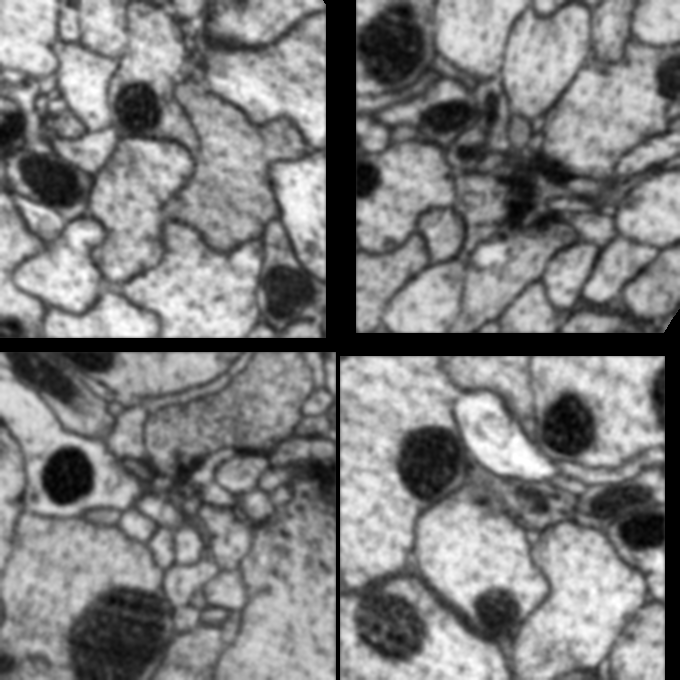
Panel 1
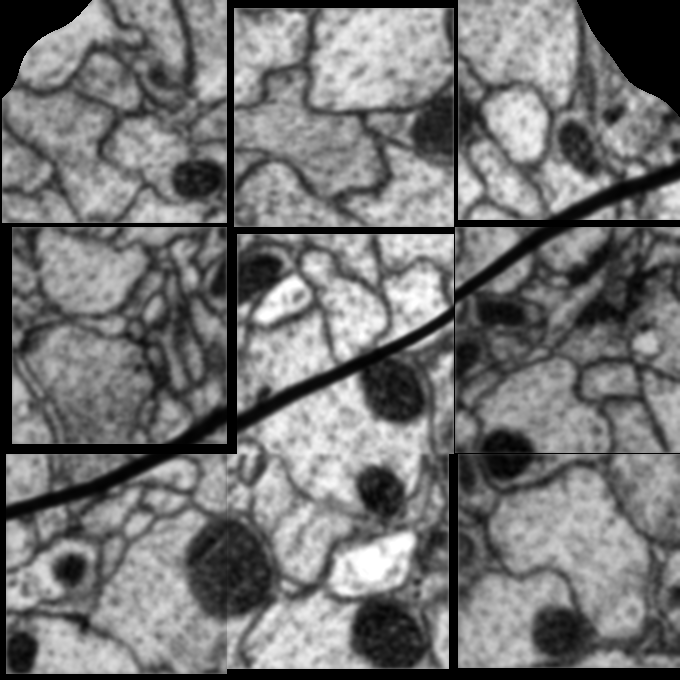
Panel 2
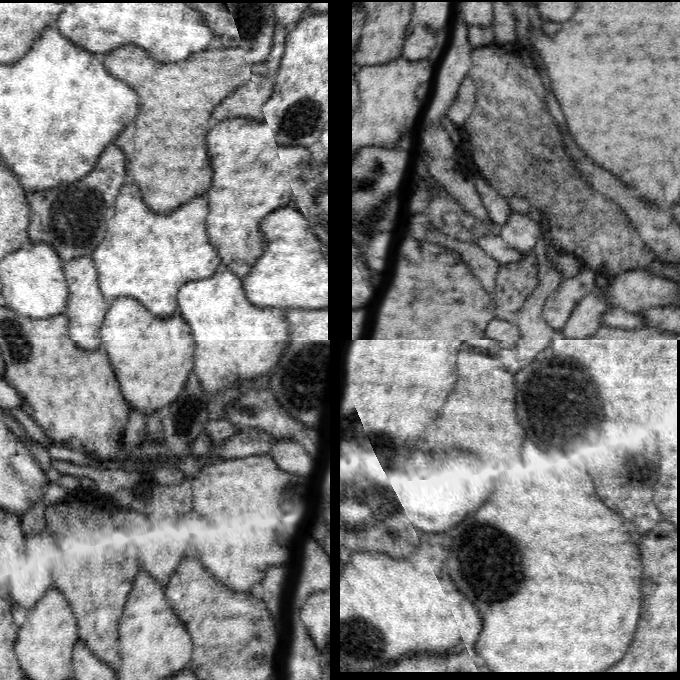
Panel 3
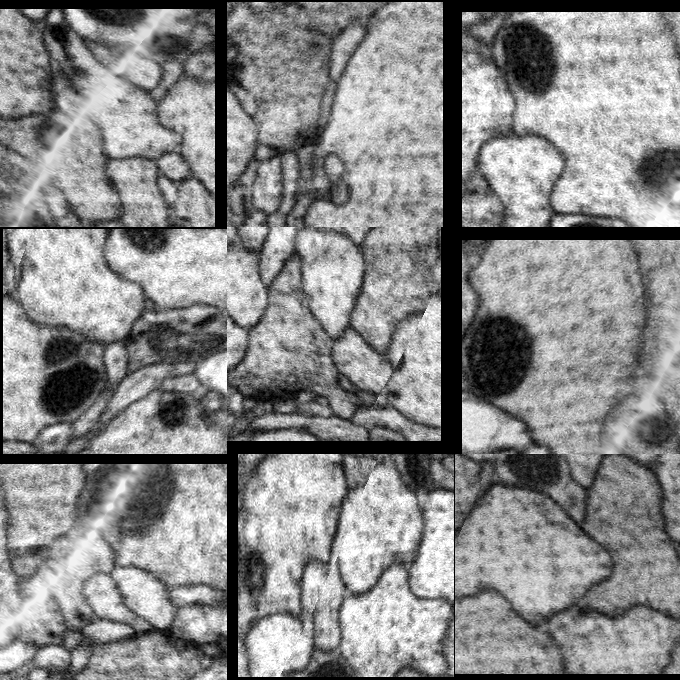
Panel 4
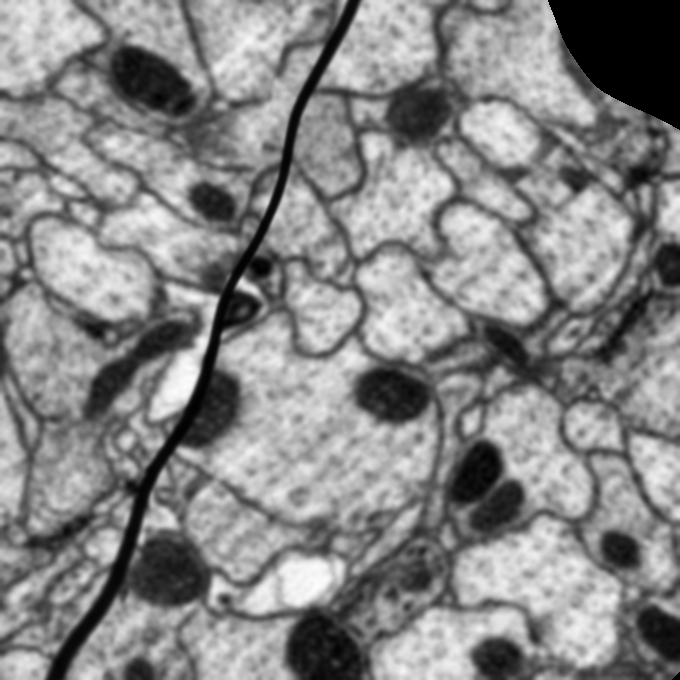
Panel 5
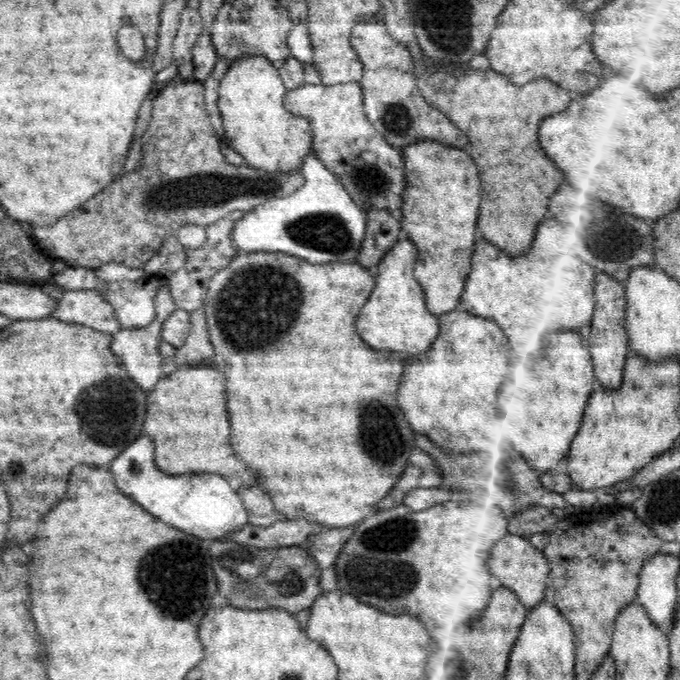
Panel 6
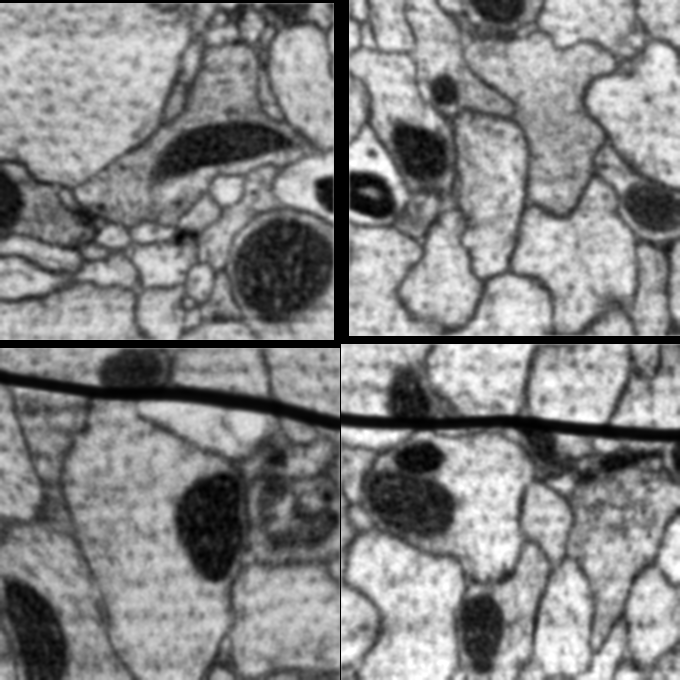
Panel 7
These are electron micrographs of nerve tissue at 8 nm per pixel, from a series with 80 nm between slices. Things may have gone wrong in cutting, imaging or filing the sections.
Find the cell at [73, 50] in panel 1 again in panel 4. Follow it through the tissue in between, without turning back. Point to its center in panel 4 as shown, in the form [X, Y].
[125, 113]

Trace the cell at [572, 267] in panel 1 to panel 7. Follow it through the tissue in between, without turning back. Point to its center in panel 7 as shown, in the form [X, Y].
[679, 554]

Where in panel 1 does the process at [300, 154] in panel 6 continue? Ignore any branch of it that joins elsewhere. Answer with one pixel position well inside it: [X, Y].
[25, 5]

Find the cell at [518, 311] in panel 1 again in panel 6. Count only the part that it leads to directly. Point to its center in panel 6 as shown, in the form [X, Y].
[641, 652]

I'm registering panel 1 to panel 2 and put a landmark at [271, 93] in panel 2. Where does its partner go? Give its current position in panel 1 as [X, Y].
[269, 136]

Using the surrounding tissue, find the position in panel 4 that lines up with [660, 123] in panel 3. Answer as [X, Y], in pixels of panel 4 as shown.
[431, 68]

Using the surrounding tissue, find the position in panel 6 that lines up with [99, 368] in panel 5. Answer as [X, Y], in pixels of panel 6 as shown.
[209, 172]

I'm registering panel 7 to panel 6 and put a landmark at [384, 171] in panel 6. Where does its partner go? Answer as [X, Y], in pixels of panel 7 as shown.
[432, 136]

